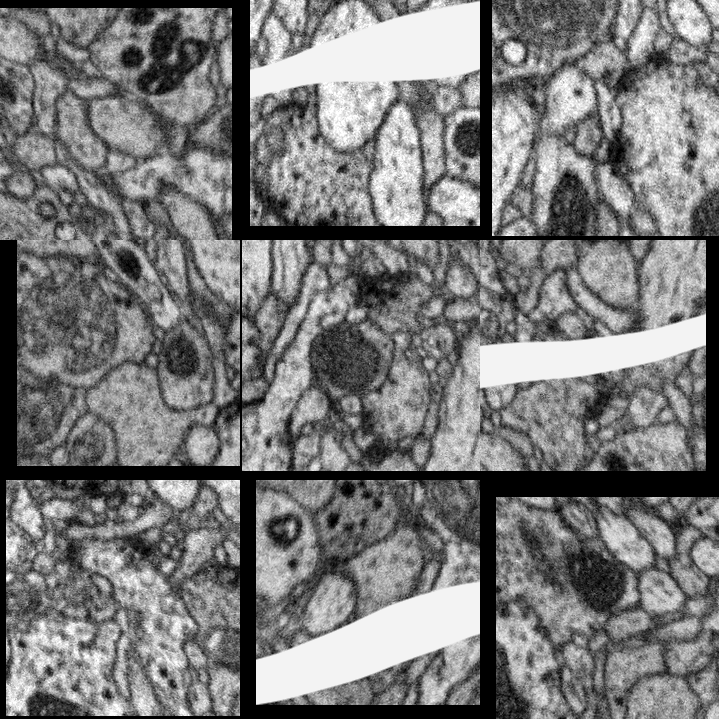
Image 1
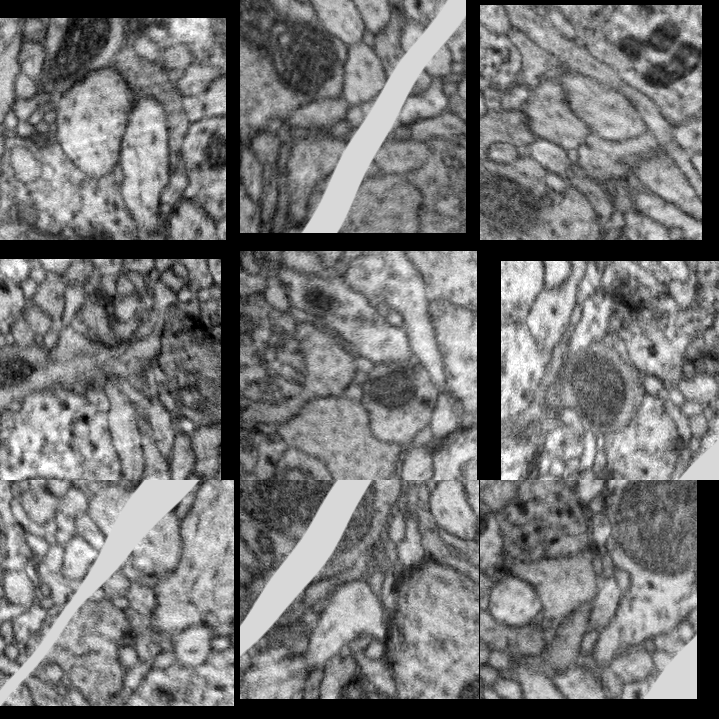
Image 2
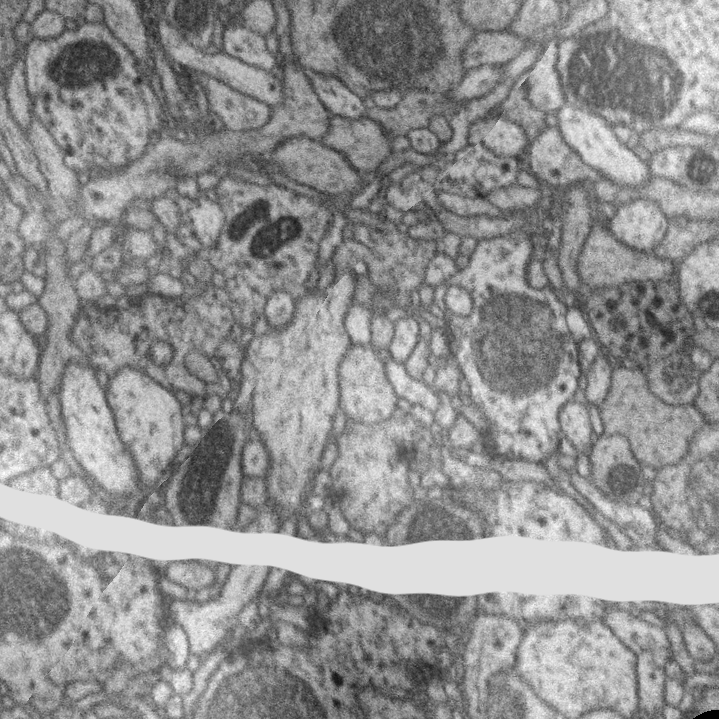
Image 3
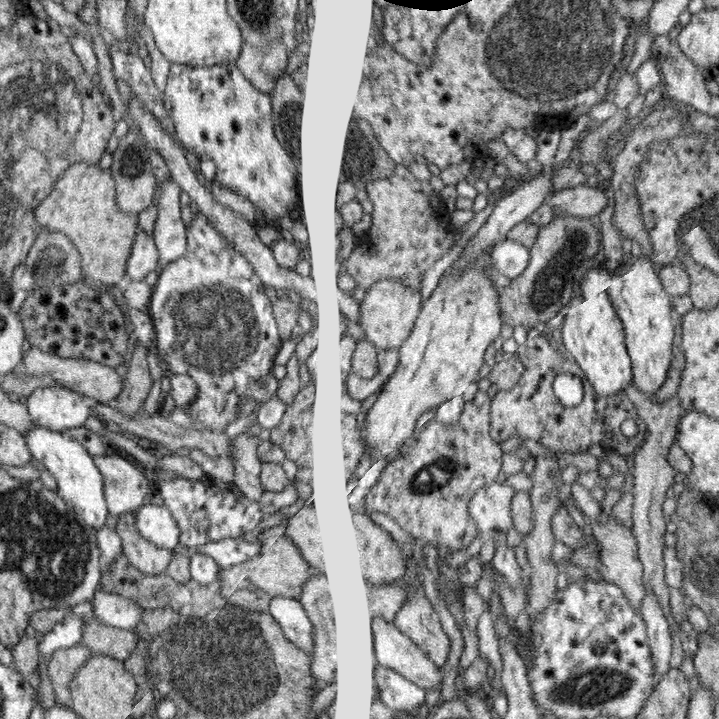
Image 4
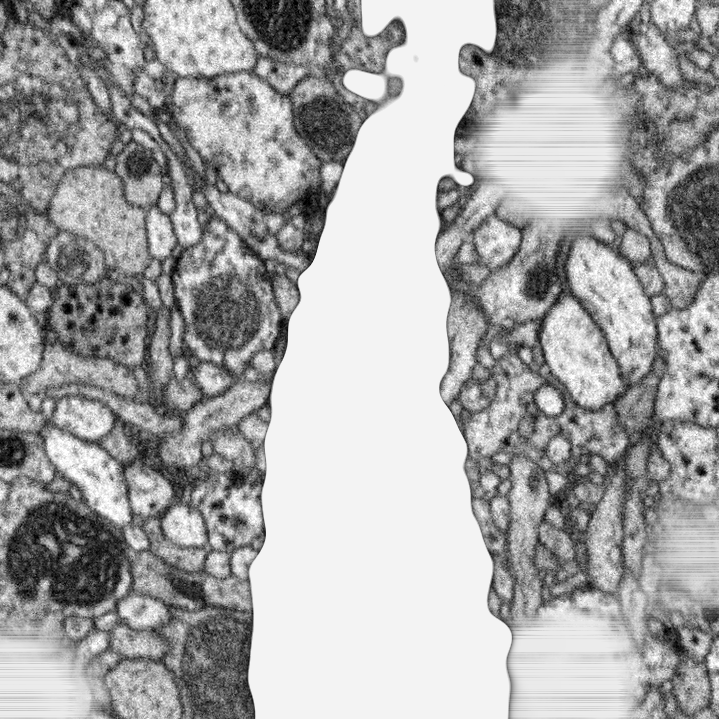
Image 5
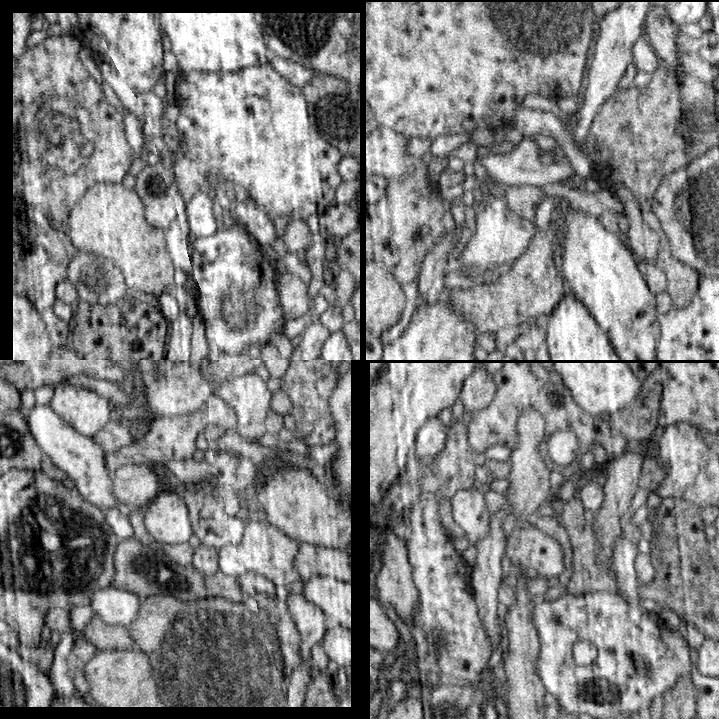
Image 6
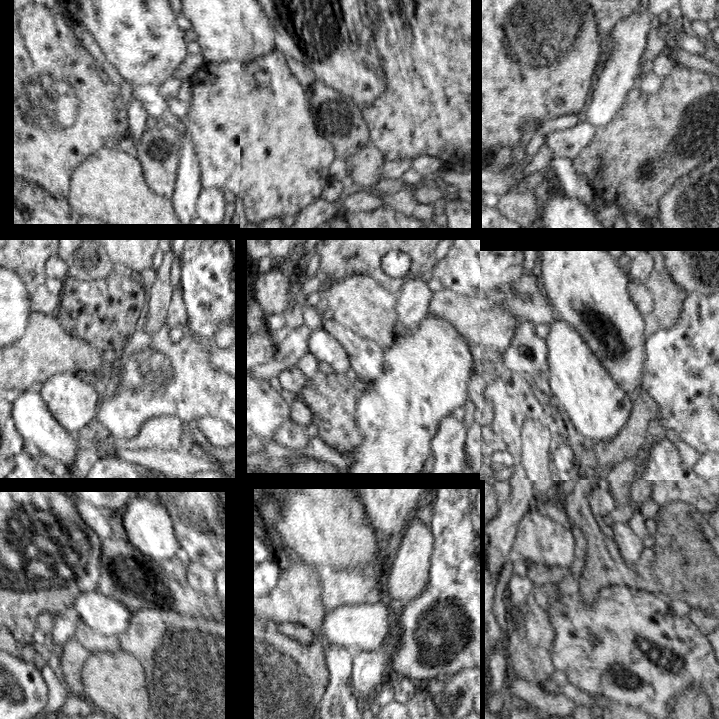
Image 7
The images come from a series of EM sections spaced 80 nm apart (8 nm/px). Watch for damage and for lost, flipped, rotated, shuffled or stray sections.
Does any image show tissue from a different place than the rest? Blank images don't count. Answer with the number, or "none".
none

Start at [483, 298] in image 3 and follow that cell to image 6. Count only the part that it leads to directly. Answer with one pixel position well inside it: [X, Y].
[226, 271]

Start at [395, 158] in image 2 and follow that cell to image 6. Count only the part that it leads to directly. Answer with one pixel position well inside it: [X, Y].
[104, 637]

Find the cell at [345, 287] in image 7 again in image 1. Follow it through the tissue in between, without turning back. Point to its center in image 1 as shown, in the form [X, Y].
[610, 272]

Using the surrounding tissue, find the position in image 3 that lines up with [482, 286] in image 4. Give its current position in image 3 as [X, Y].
[283, 425]

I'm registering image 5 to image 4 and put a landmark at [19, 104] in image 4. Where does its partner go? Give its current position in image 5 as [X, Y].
[18, 113]

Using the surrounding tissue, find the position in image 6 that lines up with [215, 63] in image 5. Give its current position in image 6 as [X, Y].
[234, 58]

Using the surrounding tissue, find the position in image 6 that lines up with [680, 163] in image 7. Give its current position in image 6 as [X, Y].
[675, 161]

